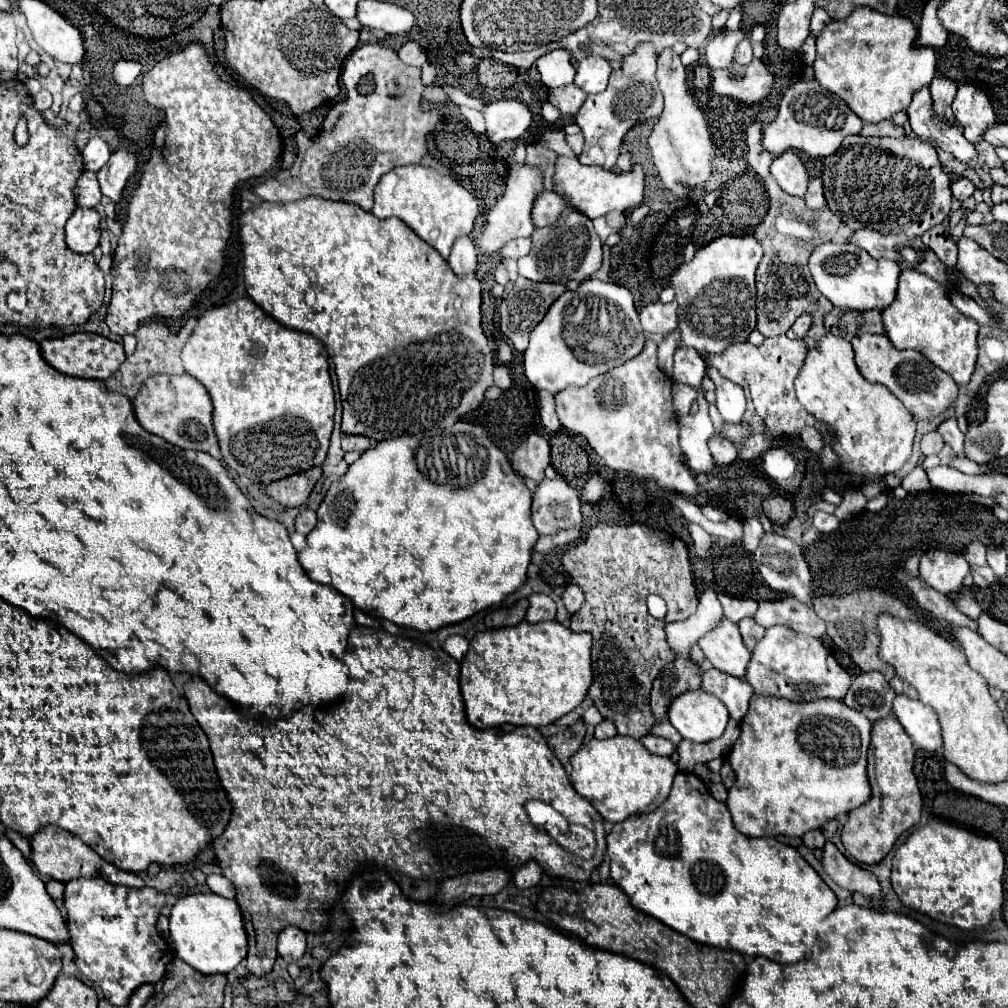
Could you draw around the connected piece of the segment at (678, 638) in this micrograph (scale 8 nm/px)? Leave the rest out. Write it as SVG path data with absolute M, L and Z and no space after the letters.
M706 589L700 595L698 609L686 621L666 625L666 637L670 647L676 651L676 657L688 657L692 643L698 641L710 629L714 629L722 617L724 609L714 589Z

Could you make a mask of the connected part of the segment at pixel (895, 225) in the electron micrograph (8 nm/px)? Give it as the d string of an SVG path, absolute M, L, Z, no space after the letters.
M848 135L844 137L836 153L824 159L822 179L824 179L824 193L826 193L828 207L834 213L838 213L852 231L870 227L870 229L878 229L880 233L906 233L908 237L922 237L924 231L942 223L948 217L950 205L952 205L950 179L942 171L938 153L932 147L932 143L920 141L920 139Z

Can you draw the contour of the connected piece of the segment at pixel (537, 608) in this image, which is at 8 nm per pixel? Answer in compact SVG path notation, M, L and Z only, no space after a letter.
M544 593L530 595L528 601L530 601L530 607L524 615L524 619L528 623L540 623L540 621L548 621L548 619L556 617L556 605L548 595L544 595Z

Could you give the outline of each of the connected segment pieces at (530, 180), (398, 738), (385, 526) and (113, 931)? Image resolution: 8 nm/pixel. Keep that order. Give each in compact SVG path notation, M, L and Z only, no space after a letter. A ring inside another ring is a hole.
M522 167L518 171L512 171L506 179L504 195L490 209L484 231L478 235L478 249L482 253L498 253L510 239L530 237L530 233L534 231L534 225L530 221L530 205L534 203L534 197L542 191L542 173L536 167Z
M368 627L352 629L350 637L348 637L348 645L362 659L362 667L370 671L362 677L362 695L360 697L348 695L338 705L318 707L312 713L312 717L308 717L308 719L288 717L288 719L282 719L282 723L280 723L280 719L274 721L274 719L264 719L264 717L246 719L244 715L240 715L240 711L226 709L226 699L216 695L214 691L210 691L206 685L202 685L200 677L192 677L190 683L186 685L186 699L190 703L190 711L194 713L196 721L202 725L202 729L206 729L206 735L210 737L210 749L214 753L214 765L218 769L218 777L234 805L230 825L226 827L226 833L222 837L218 837L218 841L214 841L214 851L218 857L218 865L222 867L222 875L228 877L236 885L236 901L244 915L244 925L246 925L246 933L248 933L248 957L246 959L248 959L250 973L256 977L272 971L272 965L278 955L276 941L282 931L282 921L288 925L294 925L302 931L308 931L308 933L328 931L328 927L330 927L328 911L334 907L336 901L342 899L342 895L346 891L348 873L352 871L354 865L372 863L380 869L386 867L388 871L396 871L400 875L426 879L426 881L444 881L448 877L468 875L474 871L486 871L486 869L492 869L498 865L508 865L508 869L514 871L528 861L538 861L542 865L544 873L548 873L552 877L570 879L570 881L578 881L578 883L590 883L592 871L602 863L602 859L606 855L606 829L604 829L602 815L592 807L592 803L588 799L584 799L582 795L576 793L576 789L572 787L570 777L566 775L558 757L548 747L548 743L544 741L542 733L536 727L516 727L512 733L504 733L504 731L496 733L500 729L480 731L480 729L474 729L466 721L464 701L462 701L462 693L460 693L460 683L458 683L460 665L456 659L452 659L442 649L432 649L430 645L422 647L414 641L406 641L402 645L398 637L394 639L394 635L390 635L386 631L376 631L376 629L368 629ZM396 785L402 785L406 789L404 801L396 801L392 797L392 791ZM530 799L544 801L544 803L552 805L558 813L562 813L566 817L566 821L574 821L574 817L576 817L578 825L592 829L598 839L596 857L592 857L592 859L576 857L570 851L566 851L562 845L558 845L542 827L536 829L536 825L528 819L528 813L524 809L524 803Z
M460 421L458 425L454 425L450 429L444 429L444 431L438 429L438 431L428 431L428 433L420 433L420 435L414 436L401 435L396 439L388 439L388 441L378 443L374 449L364 451L362 457L356 463L352 463L350 469L340 479L336 479L332 483L332 487L326 493L322 505L318 507L318 523L306 535L306 547L298 553L298 561L304 569L304 573L308 573L312 581L332 585L334 589L344 593L354 603L356 609L368 613L370 617L388 619L396 625L418 629L418 631L436 631L444 625L460 623L460 621L472 617L474 613L484 611L484 609L500 603L508 593L516 591L526 581L526 569L528 569L528 563L530 563L532 547L538 539L538 533L536 533L536 529L530 521L530 505L532 505L532 493L524 485L522 477L518 477L514 473L506 455L490 441L488 433L482 427ZM440 485L452 485L454 491L440 491Z
M76 879L66 883L64 891L64 907L68 911L68 929L72 935L72 949L76 953L76 965L78 969L100 989L104 991L104 997L112 1005L128 1005L130 995L144 983L156 985L164 975L166 967L170 963L170 949L168 943L158 935L156 921L166 905L166 893L152 889L152 887L124 887L124 885L112 885L104 879Z

